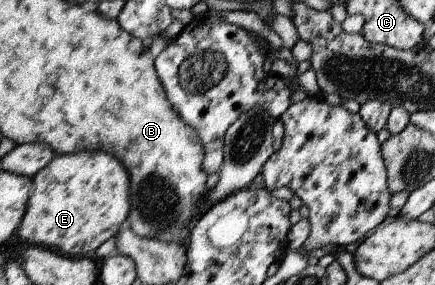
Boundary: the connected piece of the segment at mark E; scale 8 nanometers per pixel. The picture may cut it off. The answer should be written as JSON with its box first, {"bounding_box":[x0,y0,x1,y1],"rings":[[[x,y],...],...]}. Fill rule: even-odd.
{"bounding_box":[16,152,131,257],"rings":[[[76,152],[76,154],[56,155],[56,158],[41,168],[32,177],[34,188],[16,236],[21,244],[42,245],[57,250],[67,257],[93,257],[93,253],[105,240],[116,236],[120,225],[127,220],[131,208],[131,180],[122,164],[106,152]]]}

